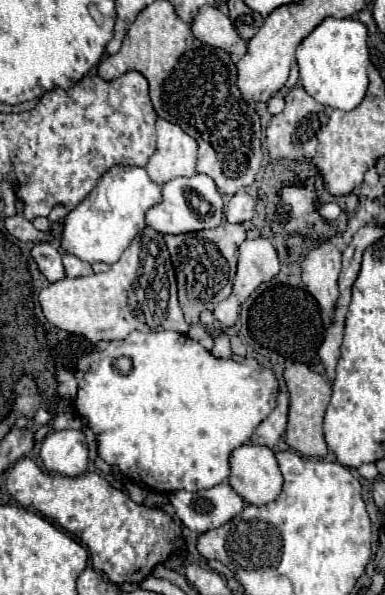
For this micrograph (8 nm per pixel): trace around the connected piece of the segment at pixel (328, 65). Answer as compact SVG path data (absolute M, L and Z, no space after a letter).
M325 18L299 46L297 64L303 88L321 104L353 110L363 100L369 78L369 48L367 48L367 26L357 18Z

